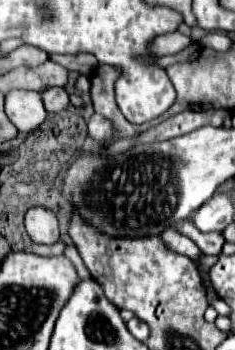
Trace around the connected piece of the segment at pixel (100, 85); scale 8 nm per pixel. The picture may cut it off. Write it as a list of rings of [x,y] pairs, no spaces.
[[[98,66],[90,78],[90,94],[92,94],[92,104],[94,104],[94,112],[110,118],[118,130],[118,138],[124,136],[134,136],[144,132],[146,128],[142,126],[134,126],[132,122],[126,122],[126,118],[122,116],[120,108],[116,106],[114,100],[114,82],[118,78],[118,72],[112,66]]]

